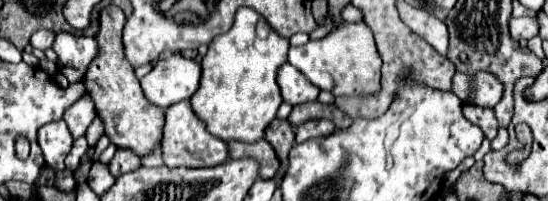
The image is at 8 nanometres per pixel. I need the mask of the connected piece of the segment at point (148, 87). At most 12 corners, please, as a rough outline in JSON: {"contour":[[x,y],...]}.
{"contour":[[182,55],[158,59],[140,83],[166,109],[194,95],[200,65]]}

